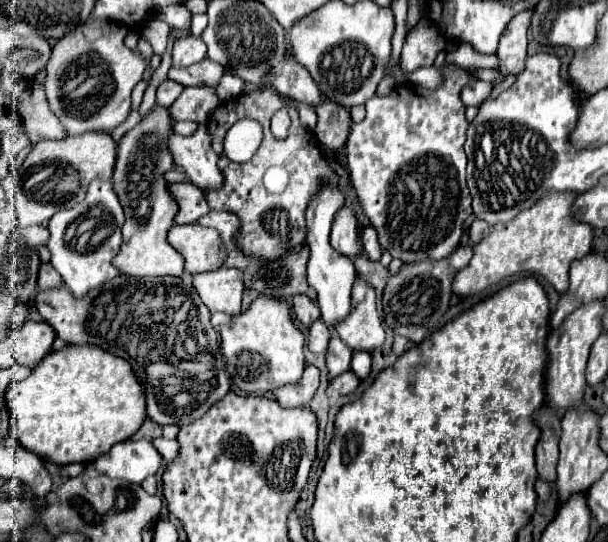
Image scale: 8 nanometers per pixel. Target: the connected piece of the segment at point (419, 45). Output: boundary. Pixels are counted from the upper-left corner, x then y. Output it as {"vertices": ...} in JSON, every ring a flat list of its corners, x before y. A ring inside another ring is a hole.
{"vertices":[[420,20,418,26,406,36,402,48,402,70,414,72,422,66,432,66,440,50,446,48,446,40,430,20]]}

